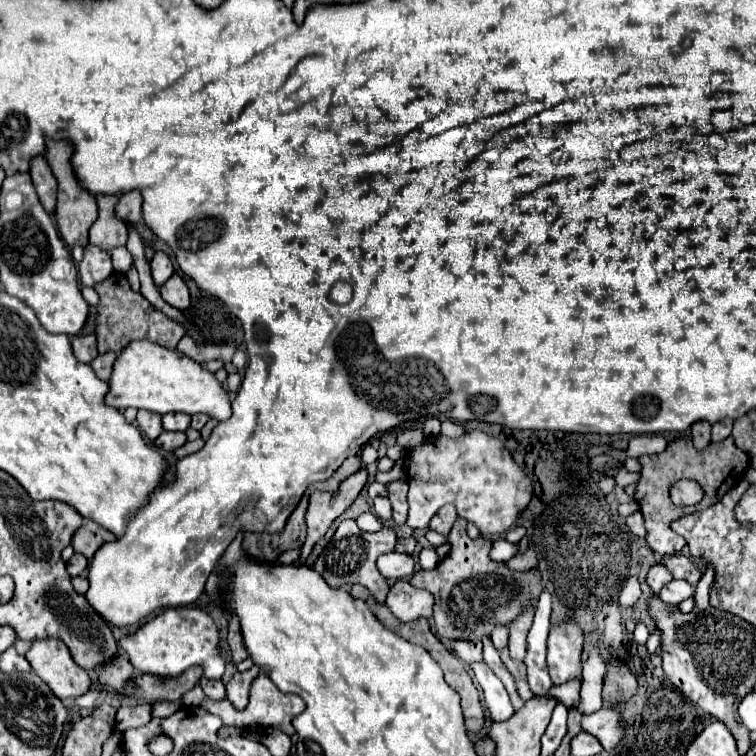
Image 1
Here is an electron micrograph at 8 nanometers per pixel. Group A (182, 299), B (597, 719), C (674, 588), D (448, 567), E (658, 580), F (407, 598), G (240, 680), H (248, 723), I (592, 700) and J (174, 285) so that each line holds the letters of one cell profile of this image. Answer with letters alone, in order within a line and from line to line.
A J
B
C
D
E
F
G
H
I

